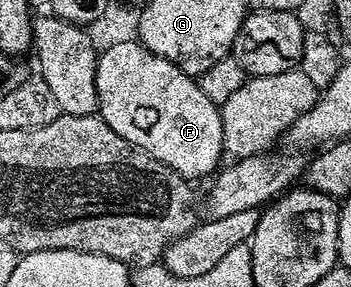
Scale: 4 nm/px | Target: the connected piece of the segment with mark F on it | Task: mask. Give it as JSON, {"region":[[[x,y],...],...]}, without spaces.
{"region":[[[137,41],[113,45],[98,56],[96,91],[97,114],[101,115],[103,121],[112,129],[116,129],[116,133],[120,133],[124,141],[136,145],[144,153],[156,157],[156,161],[168,165],[191,181],[202,179],[205,175],[213,176],[219,170],[225,148],[224,125],[219,104],[208,101],[197,78],[184,74],[172,61],[152,53]]]}

